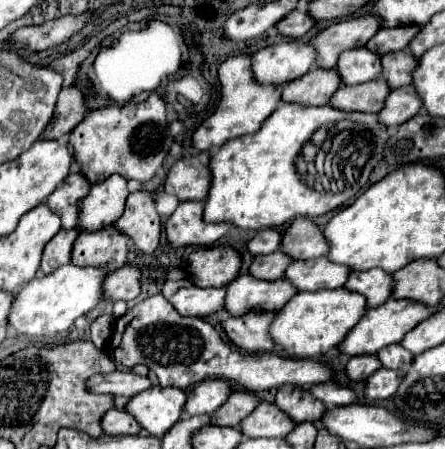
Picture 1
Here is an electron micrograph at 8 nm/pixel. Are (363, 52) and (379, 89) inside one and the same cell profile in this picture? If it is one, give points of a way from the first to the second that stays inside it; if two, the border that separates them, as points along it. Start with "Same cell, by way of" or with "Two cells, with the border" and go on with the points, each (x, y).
Two cells, with the border (340, 86), (364, 84), (365, 82), (370, 82), (371, 80), (376, 80), (377, 78), (382, 77)

